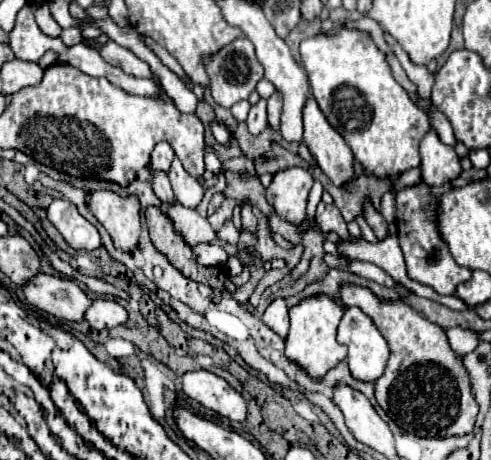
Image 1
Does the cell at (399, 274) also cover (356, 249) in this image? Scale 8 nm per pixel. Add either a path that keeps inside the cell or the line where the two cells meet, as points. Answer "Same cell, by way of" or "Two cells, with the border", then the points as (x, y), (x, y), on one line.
Same cell, by way of (389, 268)

